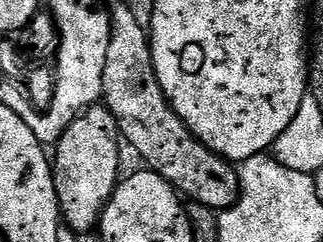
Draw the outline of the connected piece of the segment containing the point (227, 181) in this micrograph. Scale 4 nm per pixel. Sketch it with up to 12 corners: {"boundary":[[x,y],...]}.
{"boundary":[[113,29],[102,100],[117,135],[187,201],[229,208],[231,161],[170,108],[148,32]]}

